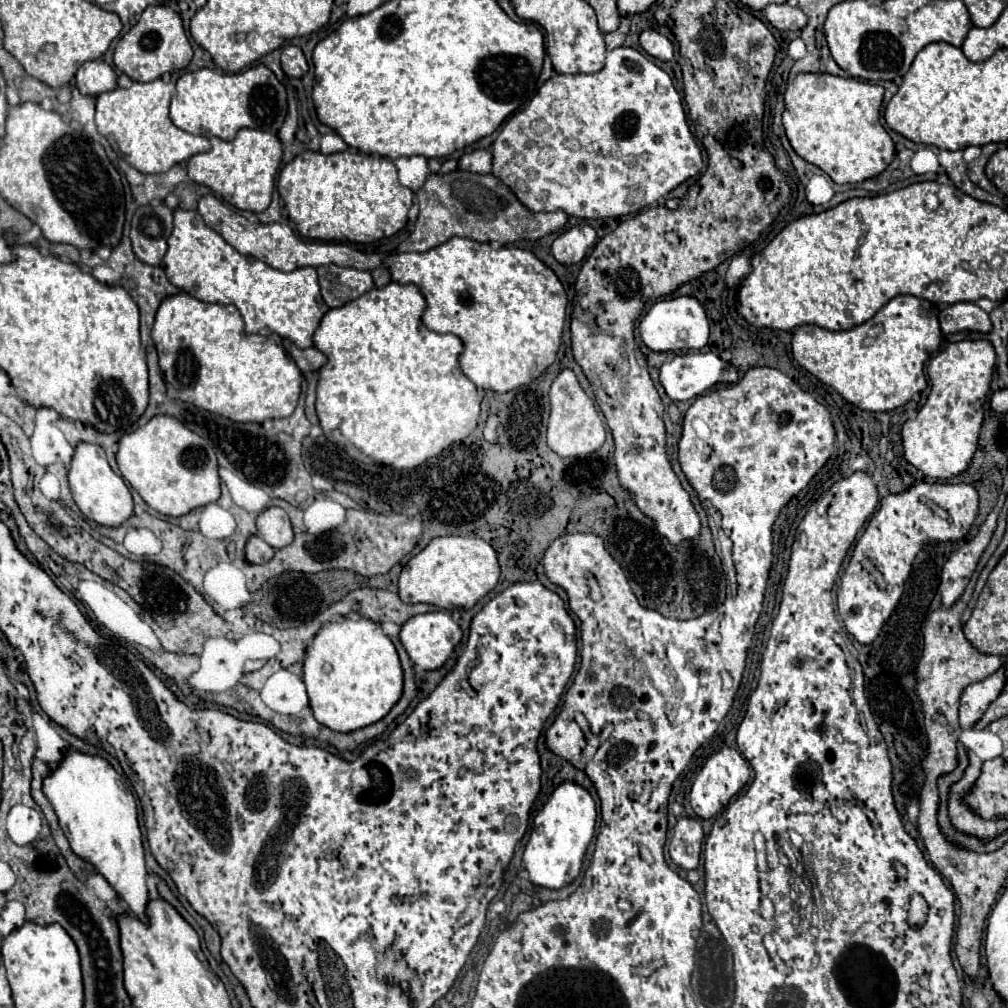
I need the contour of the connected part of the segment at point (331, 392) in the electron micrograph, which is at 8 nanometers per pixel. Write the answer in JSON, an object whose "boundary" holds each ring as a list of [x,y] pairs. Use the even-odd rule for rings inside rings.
{"boundary":[[[390,282],[384,288],[372,288],[368,290],[364,296],[340,306],[340,308],[332,308],[324,314],[316,334],[314,334],[314,346],[320,348],[320,352],[326,354],[328,362],[324,364],[324,368],[320,370],[320,380],[318,380],[318,396],[316,396],[316,412],[320,418],[320,426],[324,430],[324,434],[328,436],[328,440],[332,440],[336,446],[344,448],[348,452],[348,456],[352,456],[358,462],[370,464],[386,464],[397,470],[413,469],[420,464],[424,464],[426,460],[430,460],[432,456],[438,456],[442,450],[446,450],[450,444],[464,440],[466,436],[470,436],[474,432],[474,428],[478,426],[478,416],[480,416],[480,396],[476,386],[462,374],[458,358],[464,350],[464,344],[458,336],[454,334],[436,334],[430,332],[424,322],[422,322],[422,314],[426,310],[426,300],[420,292],[420,288],[416,284],[398,284],[398,282]]]}

